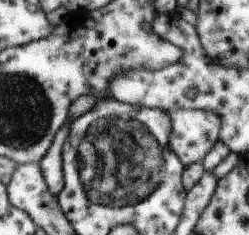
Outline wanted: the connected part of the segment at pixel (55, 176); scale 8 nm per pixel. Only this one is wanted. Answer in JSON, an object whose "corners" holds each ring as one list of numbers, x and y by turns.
{"corners":[[68,119,68,122,58,130,50,148,39,162,42,176,44,176,44,182,48,184,48,190,56,197,65,185,62,168,62,146,64,146,68,134,70,134,70,123,71,120]]}

